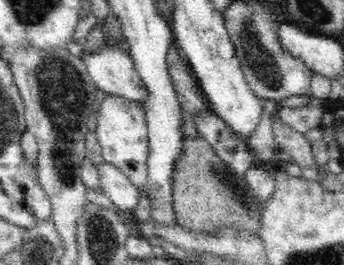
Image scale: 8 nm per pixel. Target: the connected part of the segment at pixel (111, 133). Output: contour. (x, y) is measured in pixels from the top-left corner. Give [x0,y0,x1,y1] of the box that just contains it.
[95,96,150,185]

